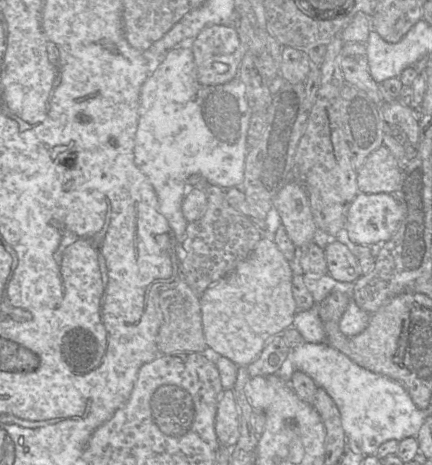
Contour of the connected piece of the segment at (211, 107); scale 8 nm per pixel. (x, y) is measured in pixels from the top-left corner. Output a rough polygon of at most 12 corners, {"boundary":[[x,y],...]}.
{"boundary":[[191,48],[143,84],[135,163],[179,245],[186,180],[242,185],[239,78],[199,83]]}

